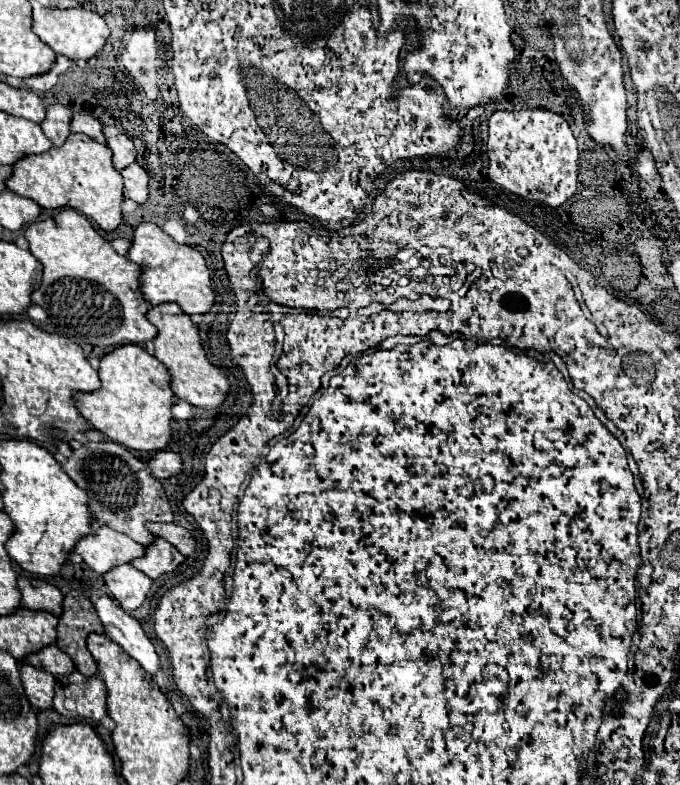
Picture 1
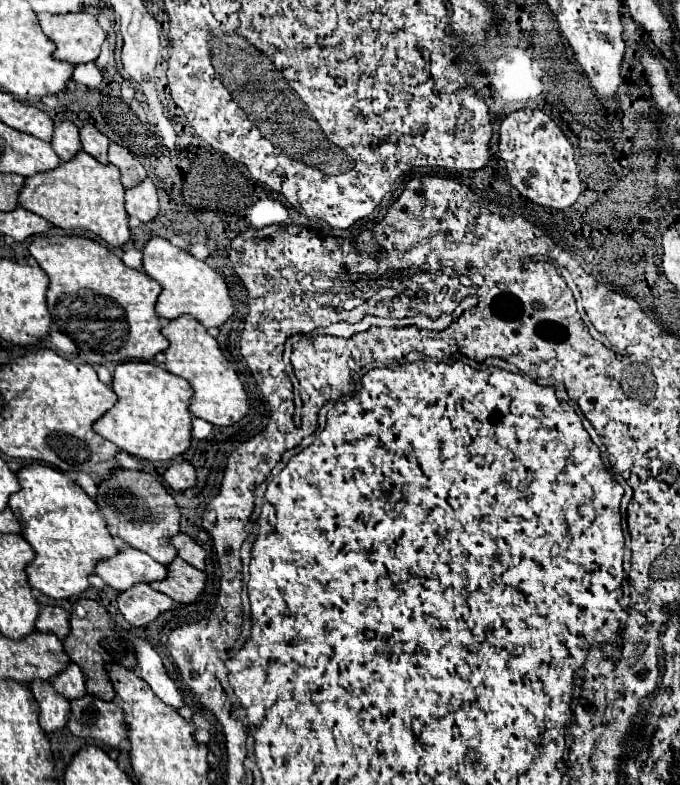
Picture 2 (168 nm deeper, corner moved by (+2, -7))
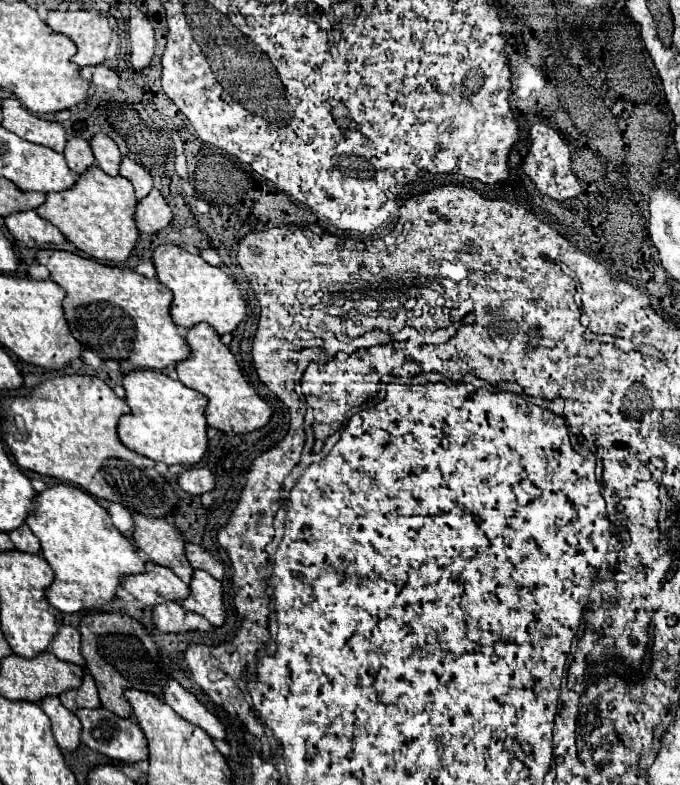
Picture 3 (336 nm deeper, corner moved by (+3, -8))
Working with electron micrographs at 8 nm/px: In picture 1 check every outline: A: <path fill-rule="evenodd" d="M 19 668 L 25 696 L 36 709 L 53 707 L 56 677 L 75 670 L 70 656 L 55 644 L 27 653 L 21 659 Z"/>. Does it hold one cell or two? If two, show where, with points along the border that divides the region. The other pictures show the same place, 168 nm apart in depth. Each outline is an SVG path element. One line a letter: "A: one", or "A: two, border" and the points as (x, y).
A: two, border (20, 663), (30, 663), (35, 667), (48, 671), (55, 678)

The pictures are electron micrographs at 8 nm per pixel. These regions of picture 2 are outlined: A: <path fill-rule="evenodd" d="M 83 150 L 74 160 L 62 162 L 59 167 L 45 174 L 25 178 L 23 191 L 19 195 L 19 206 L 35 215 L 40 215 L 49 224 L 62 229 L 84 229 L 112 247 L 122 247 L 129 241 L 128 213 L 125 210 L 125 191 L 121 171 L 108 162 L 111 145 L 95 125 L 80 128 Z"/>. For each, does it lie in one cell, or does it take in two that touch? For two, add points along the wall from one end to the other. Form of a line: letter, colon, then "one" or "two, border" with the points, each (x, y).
A: two, border (83, 149), (104, 164), (108, 164)

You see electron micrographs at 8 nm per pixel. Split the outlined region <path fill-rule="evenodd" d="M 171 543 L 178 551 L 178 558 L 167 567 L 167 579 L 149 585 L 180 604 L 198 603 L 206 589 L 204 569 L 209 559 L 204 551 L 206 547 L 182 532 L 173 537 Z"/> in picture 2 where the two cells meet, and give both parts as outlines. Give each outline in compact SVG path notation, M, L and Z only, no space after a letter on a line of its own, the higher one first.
M182 532L173 537L171 543L177 549L178 557L182 558L183 561L186 561L192 567L196 567L196 569L205 569L209 555L206 557L206 551L204 551L206 547L204 545L199 544Z
M178 557L168 568L167 579L149 583L152 589L164 593L180 604L202 601L206 589L207 576L204 570L196 569Z

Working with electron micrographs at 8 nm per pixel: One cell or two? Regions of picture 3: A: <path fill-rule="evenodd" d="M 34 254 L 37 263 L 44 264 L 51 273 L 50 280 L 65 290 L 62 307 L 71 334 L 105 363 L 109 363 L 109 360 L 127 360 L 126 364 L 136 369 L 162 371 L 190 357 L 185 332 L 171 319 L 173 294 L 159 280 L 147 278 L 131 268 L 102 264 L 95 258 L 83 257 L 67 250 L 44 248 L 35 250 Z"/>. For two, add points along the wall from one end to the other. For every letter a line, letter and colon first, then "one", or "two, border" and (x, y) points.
A: one

